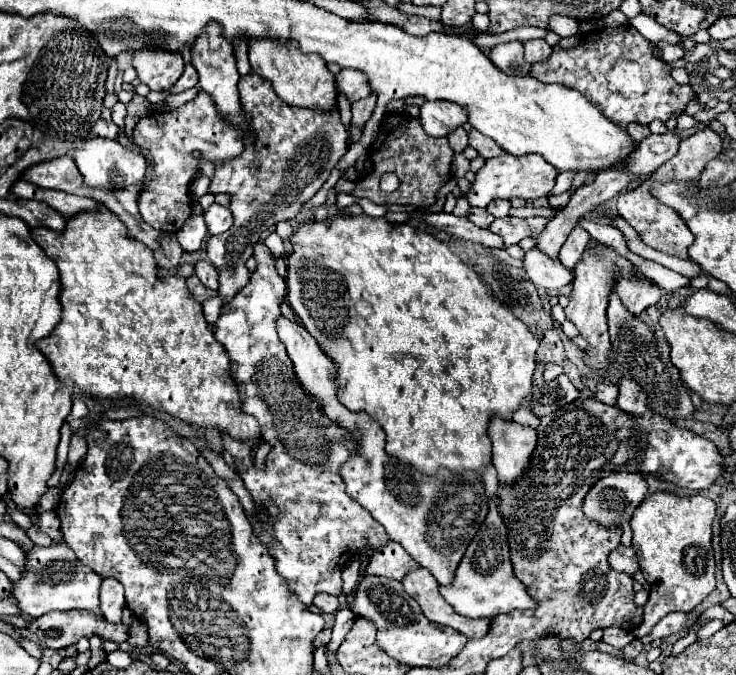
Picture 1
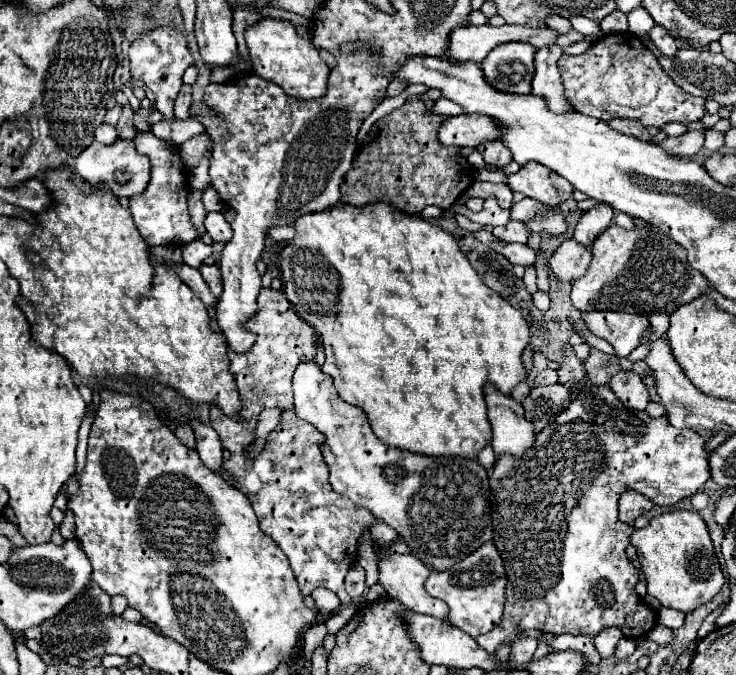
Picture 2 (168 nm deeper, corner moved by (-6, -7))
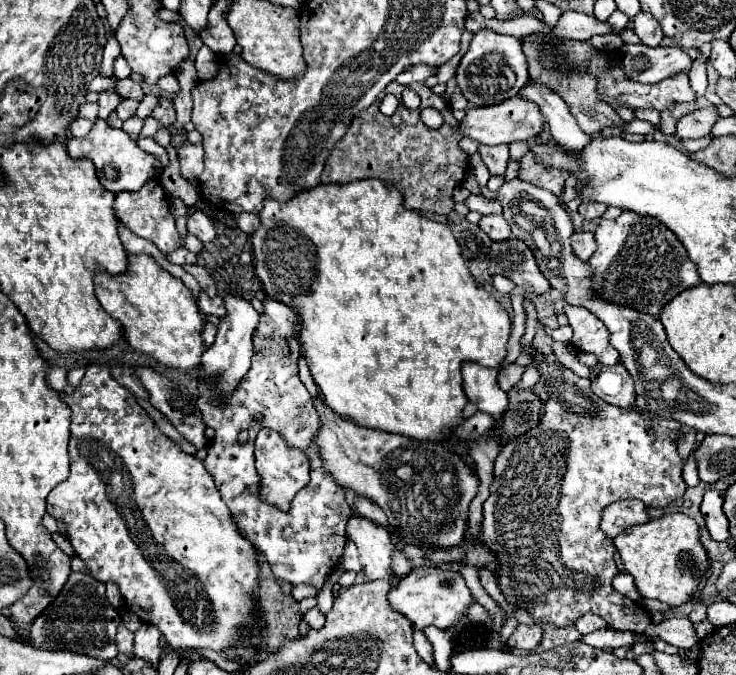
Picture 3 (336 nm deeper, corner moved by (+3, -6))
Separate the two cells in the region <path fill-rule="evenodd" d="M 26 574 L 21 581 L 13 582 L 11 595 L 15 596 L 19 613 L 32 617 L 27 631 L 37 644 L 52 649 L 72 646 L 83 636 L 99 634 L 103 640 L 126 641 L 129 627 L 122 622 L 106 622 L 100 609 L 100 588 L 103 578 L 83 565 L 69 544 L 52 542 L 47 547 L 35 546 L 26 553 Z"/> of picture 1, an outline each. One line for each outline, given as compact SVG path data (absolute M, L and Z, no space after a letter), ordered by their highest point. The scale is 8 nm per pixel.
M63 541L52 542L47 547L35 546L26 553L26 560L26 574L23 574L21 581L13 582L11 585L11 595L17 600L20 614L25 613L28 617L36 618L55 610L77 610L94 613L98 618L105 620L100 609L103 578L83 565L69 544Z
M55 610L41 615L41 617L33 618L29 622L27 631L30 633L31 638L42 647L51 647L56 650L75 645L81 637L91 638L93 634L99 634L99 637L103 640L116 641L118 644L126 641L129 636L129 627L124 626L122 622L109 623L95 616L94 613L77 610Z

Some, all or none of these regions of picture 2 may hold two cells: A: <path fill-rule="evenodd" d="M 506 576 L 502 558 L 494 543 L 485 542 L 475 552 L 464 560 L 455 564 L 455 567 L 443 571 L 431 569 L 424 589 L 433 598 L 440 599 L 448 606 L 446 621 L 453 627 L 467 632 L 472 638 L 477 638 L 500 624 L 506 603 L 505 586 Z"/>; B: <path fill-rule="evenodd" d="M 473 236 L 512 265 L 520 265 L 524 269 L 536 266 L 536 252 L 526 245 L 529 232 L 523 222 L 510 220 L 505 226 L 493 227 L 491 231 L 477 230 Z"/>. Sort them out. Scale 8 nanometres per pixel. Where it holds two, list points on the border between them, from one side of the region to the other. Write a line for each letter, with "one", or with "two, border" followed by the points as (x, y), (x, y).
A: one
B: two, border (491, 230), (499, 239), (525, 245)

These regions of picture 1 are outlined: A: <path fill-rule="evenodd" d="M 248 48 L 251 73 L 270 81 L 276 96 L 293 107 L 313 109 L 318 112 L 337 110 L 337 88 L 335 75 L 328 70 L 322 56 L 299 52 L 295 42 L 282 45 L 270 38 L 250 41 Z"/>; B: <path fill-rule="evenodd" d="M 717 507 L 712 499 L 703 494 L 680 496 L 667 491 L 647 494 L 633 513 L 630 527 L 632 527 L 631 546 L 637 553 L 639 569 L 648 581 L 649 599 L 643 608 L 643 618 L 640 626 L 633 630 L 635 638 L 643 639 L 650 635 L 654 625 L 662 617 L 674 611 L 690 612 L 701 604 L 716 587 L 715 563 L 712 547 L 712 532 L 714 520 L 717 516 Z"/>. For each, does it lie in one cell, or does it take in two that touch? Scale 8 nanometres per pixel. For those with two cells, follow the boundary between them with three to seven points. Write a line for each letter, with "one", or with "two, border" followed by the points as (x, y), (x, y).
A: one
B: one

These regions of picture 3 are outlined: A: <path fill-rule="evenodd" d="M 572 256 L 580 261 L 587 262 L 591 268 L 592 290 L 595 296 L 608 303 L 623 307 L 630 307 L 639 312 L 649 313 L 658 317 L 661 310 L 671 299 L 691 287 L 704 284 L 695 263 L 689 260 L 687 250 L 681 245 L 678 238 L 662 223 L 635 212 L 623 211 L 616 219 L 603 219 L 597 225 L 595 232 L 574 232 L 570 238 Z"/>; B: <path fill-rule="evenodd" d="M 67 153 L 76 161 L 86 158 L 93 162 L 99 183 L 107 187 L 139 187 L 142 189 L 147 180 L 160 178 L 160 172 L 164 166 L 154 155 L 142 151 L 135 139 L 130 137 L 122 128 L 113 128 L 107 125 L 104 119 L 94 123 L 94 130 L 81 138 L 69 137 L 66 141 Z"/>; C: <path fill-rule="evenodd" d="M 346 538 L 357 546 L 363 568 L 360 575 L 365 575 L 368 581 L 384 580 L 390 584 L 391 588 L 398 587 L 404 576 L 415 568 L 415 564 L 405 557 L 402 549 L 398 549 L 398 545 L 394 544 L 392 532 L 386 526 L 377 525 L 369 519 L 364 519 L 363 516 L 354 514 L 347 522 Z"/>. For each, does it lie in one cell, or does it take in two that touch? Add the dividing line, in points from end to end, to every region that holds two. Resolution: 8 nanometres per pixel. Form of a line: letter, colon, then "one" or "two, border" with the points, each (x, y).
A: two, border (594, 233), (595, 249), (585, 261)
B: one
C: two, border (397, 548), (393, 556), (392, 567), (398, 574), (403, 576)

